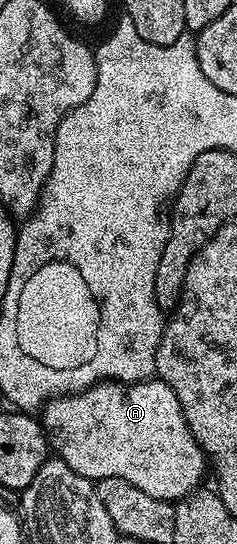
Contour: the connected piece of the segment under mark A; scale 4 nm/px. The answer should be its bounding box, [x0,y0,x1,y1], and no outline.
[40,379,208,503]

